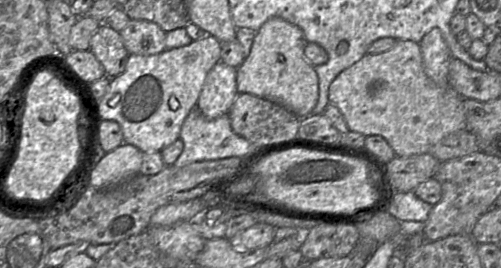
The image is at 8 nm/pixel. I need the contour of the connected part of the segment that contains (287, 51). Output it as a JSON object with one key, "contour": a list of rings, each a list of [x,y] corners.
{"contour":[[[280,18],[267,20],[256,32],[249,54],[237,67],[238,93],[249,93],[284,106],[299,117],[307,117],[317,104],[318,76],[304,56],[307,41],[302,30]]]}

